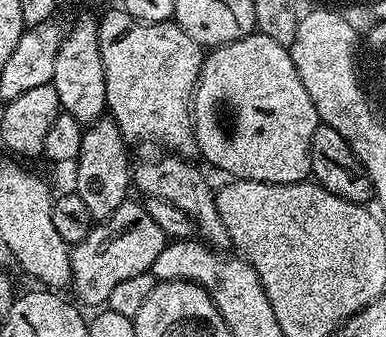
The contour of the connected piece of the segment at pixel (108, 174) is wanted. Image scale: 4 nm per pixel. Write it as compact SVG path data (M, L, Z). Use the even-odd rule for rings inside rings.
M105 114L95 120L91 126L85 127L82 150L74 162L74 169L76 168L74 191L78 194L78 198L82 198L82 202L86 202L86 207L89 208L93 221L99 222L108 219L110 214L114 214L114 210L118 210L118 206L122 206L124 200L129 199L130 164L128 168L128 151L130 151L130 145L124 139L122 130L118 130L116 121L112 119L111 115Z

